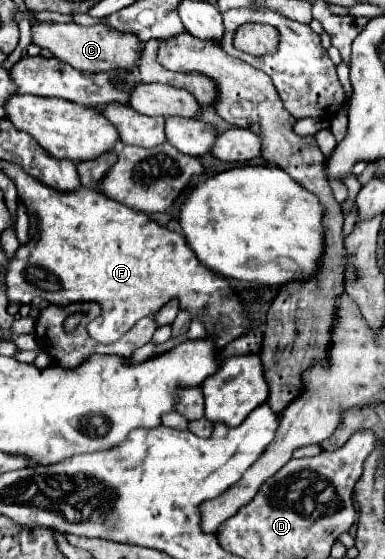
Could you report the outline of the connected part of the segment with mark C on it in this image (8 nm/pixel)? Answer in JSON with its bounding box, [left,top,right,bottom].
[31,23,141,71]

